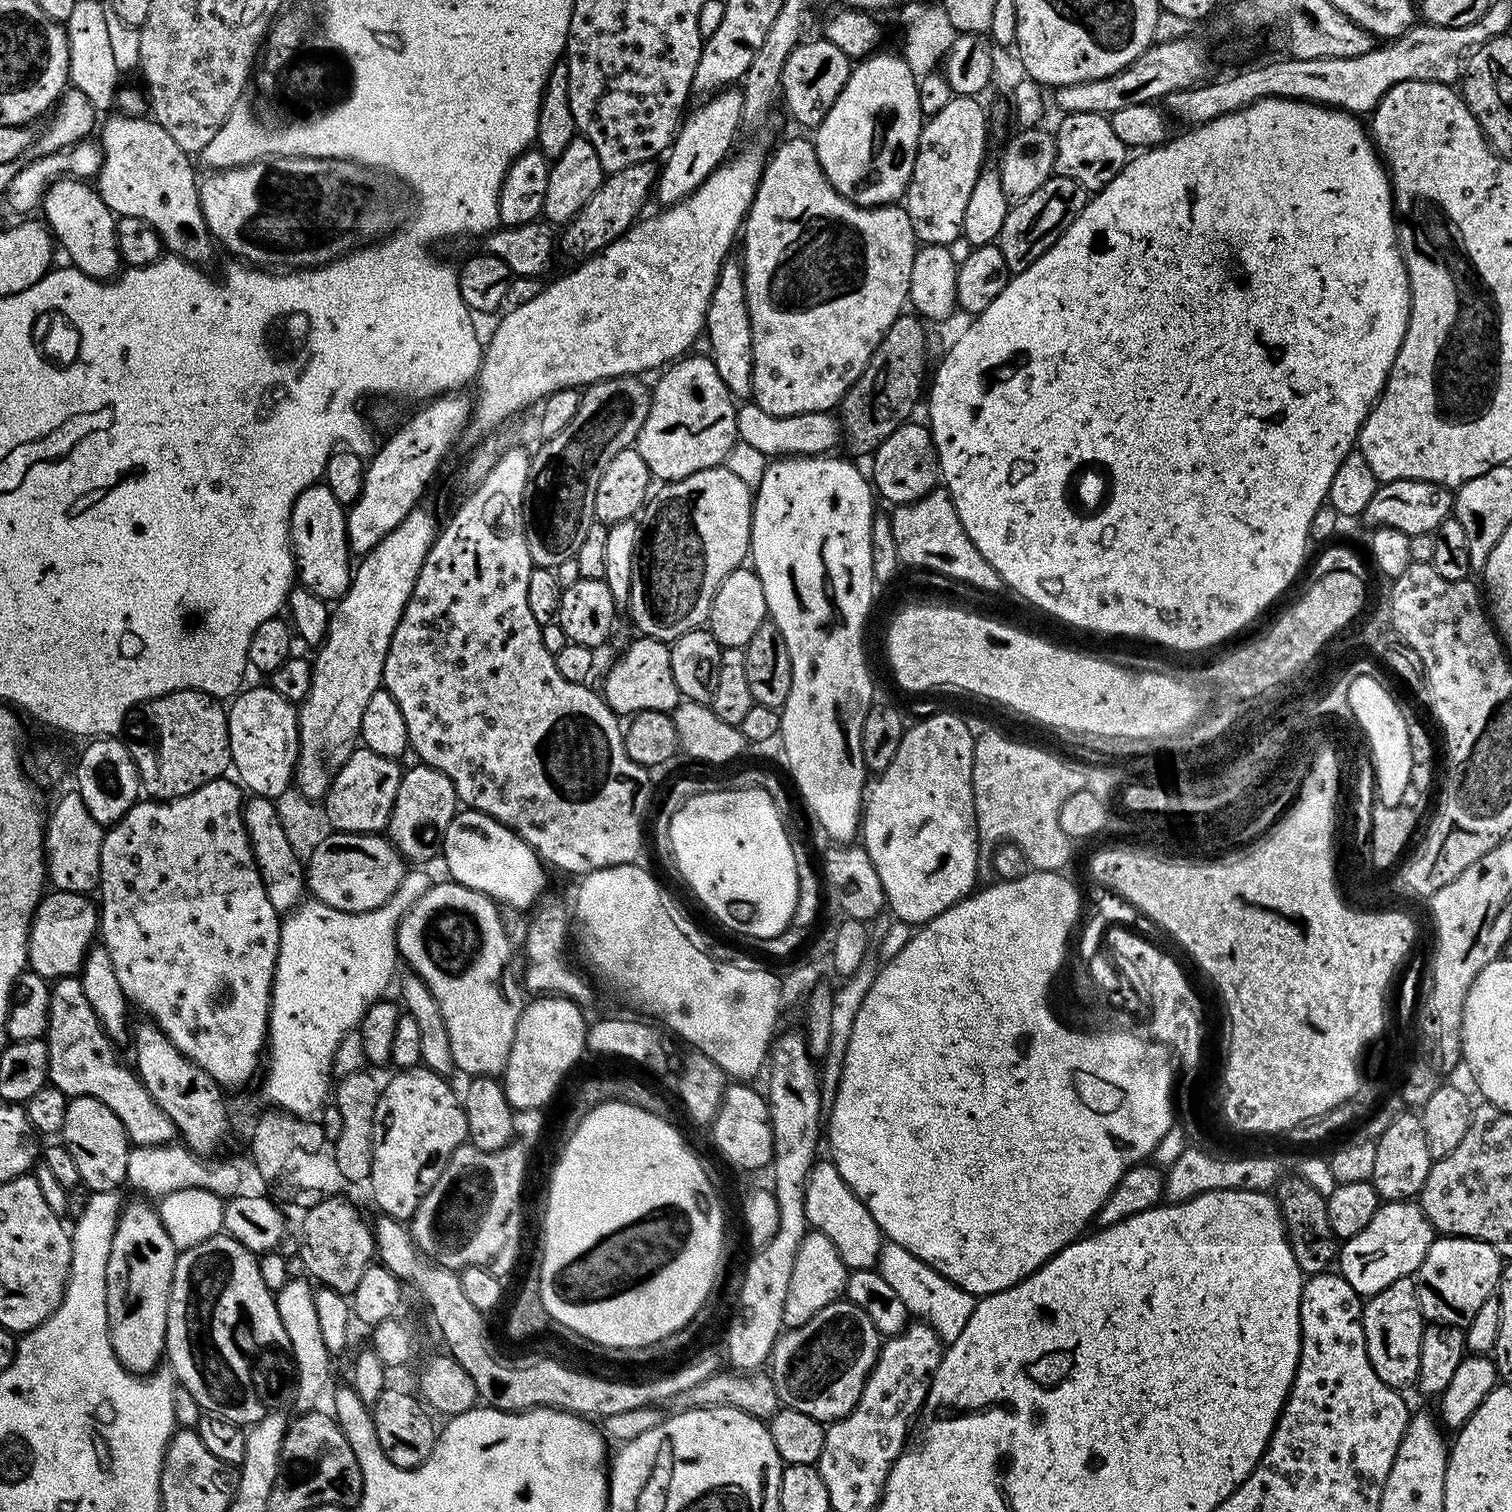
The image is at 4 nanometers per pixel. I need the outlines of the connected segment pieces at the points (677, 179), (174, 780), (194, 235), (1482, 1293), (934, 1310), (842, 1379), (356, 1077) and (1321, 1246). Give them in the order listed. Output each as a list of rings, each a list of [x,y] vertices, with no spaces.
[[[729,86],[711,93],[705,100],[708,101],[698,105],[692,113],[689,111],[676,129],[675,137],[666,153],[668,161],[663,161],[660,179],[657,180],[654,189],[655,199],[660,199],[661,205],[677,204],[678,201],[686,199],[691,192],[698,190],[698,186],[702,186],[702,182],[706,182],[712,171],[719,164],[723,164],[729,153],[733,151],[732,143],[736,140],[736,131],[740,132],[742,128],[741,89]]]
[[[193,688],[137,704],[125,719],[122,739],[134,758],[143,795],[150,800],[182,798],[206,782],[221,779],[232,768],[225,705]]]
[[[115,115],[98,128],[98,143],[104,157],[100,171],[94,177],[94,187],[100,193],[102,202],[106,202],[106,206],[117,217],[129,216],[147,222],[159,234],[161,245],[171,255],[182,258],[197,268],[207,269],[208,264],[216,258],[218,245],[212,239],[212,231],[204,220],[198,176],[196,180],[196,172],[188,161],[191,160],[189,153],[184,152],[182,146],[178,146],[178,142],[174,142],[174,138],[170,138],[170,134],[166,134],[159,123],[147,115]]]
[[[1440,1236],[1433,1239],[1422,1266],[1414,1274],[1418,1290],[1418,1306],[1422,1310],[1425,1321],[1467,1328],[1474,1314],[1478,1314],[1482,1302],[1486,1302],[1486,1298],[1497,1295],[1501,1271],[1502,1258],[1496,1253],[1494,1246],[1490,1246],[1484,1240],[1472,1240],[1469,1236]]]
[[[891,1242],[885,1243],[880,1250],[878,1271],[887,1284],[897,1292],[898,1298],[906,1305],[909,1317],[919,1323],[928,1324],[938,1334],[945,1345],[952,1344],[954,1338],[959,1338],[966,1322],[970,1322],[970,1314],[974,1314],[977,1297],[971,1296],[966,1290],[954,1286],[938,1270],[934,1270],[922,1258],[914,1258],[910,1250],[902,1250],[902,1246]]]
[[[846,1298],[835,1300],[830,1306],[818,1310],[818,1314],[814,1314],[814,1318],[802,1327],[781,1331],[770,1357],[770,1375],[781,1405],[802,1410],[802,1414],[810,1414],[821,1422],[848,1416],[862,1394],[866,1378],[880,1353],[881,1343],[882,1337],[874,1322],[870,1322],[870,1318]]]
[[[368,1070],[339,1077],[334,1084],[334,1106],[342,1113],[342,1130],[334,1142],[332,1153],[341,1181],[360,1184],[371,1181],[374,1166],[374,1110],[378,1110],[381,1081],[376,1081]]]
[[[1299,1174],[1279,1177],[1274,1188],[1274,1199],[1280,1208],[1280,1217],[1288,1233],[1288,1243],[1298,1262],[1301,1273],[1305,1277],[1316,1276],[1319,1272],[1327,1272],[1333,1267],[1338,1256],[1338,1241],[1334,1230],[1330,1230],[1330,1214],[1328,1201],[1310,1182]]]

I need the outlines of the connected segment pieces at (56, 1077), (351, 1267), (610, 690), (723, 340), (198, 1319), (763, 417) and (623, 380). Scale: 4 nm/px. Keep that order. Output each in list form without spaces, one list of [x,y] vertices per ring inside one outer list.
[[[67,976],[55,981],[51,985],[52,997],[50,998],[50,1014],[48,1015],[48,1031],[46,1033],[46,1043],[48,1046],[48,1078],[51,1087],[62,1090],[69,1098],[74,1096],[89,1096],[98,1098],[98,1102],[110,1106],[114,1114],[118,1114],[118,1122],[126,1126],[126,1134],[129,1141],[135,1147],[158,1147],[160,1145],[170,1145],[177,1139],[178,1133],[174,1122],[166,1118],[162,1106],[154,1102],[154,1098],[146,1090],[146,1086],[141,1082],[131,1067],[128,1068],[120,1061],[117,1045],[106,1034],[102,1022],[98,1020],[98,1014],[94,1014],[93,1007],[90,1006],[89,999],[82,990],[79,979],[76,976]]]
[[[326,1196],[322,1202],[303,1213],[304,1245],[300,1248],[300,1256],[304,1259],[305,1270],[309,1272],[307,1275],[317,1285],[348,1298],[354,1290],[358,1290],[358,1281],[374,1262],[376,1234],[369,1221],[368,1224],[364,1221],[363,1214],[342,1196]]]
[[[637,635],[637,640],[617,658],[604,680],[602,695],[609,708],[621,717],[631,717],[633,712],[658,710],[671,713],[682,697],[674,686],[674,674],[670,670],[670,647],[663,640],[652,636]]]
[[[729,258],[720,268],[712,297],[706,310],[704,332],[708,344],[712,347],[710,358],[714,362],[714,370],[718,370],[718,378],[726,382],[728,391],[737,401],[744,402],[752,396],[752,327],[750,314],[746,306],[746,288],[744,286],[744,270],[739,259]]]
[[[227,1234],[211,1236],[206,1238],[206,1242],[198,1242],[192,1248],[183,1249],[177,1255],[174,1266],[164,1339],[166,1364],[168,1360],[167,1367],[178,1381],[179,1387],[183,1391],[185,1388],[189,1398],[198,1407],[204,1408],[200,1410],[205,1413],[221,1416],[241,1426],[258,1423],[266,1414],[266,1409],[256,1391],[248,1360],[250,1361],[255,1345],[267,1342],[277,1342],[286,1348],[288,1346],[282,1318],[278,1318],[275,1295],[268,1289],[266,1282],[262,1282],[257,1253]]]
[[[744,402],[736,410],[738,440],[760,450],[764,457],[823,456],[842,440],[841,421],[832,412],[807,412],[793,416],[771,416],[754,402]]]
[[[615,376],[587,385],[578,402],[578,414],[574,414],[574,418],[570,418],[570,422],[566,422],[566,426],[554,434],[554,438],[544,440],[541,448],[531,453],[532,465],[528,479],[534,496],[536,492],[536,501],[533,504],[531,501],[526,531],[530,558],[535,567],[555,570],[562,566],[562,562],[576,559],[578,546],[582,546],[586,530],[590,530],[594,523],[594,494],[606,466],[610,466],[610,458],[635,445],[636,435],[642,430],[642,422],[646,422],[646,414],[650,412],[652,394],[649,385],[644,385],[642,381],[640,376]]]

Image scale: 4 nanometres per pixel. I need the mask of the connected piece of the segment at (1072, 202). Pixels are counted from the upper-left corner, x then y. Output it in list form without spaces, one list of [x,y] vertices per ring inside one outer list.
[[[1054,174],[1049,180],[1042,182],[1042,186],[1038,186],[1038,190],[1030,194],[1030,198],[1015,201],[1008,209],[1006,222],[1002,222],[998,241],[1009,273],[1025,272],[1031,264],[1038,262],[1038,258],[1046,254],[1046,250],[1050,250],[1050,246],[1054,246],[1058,238],[1062,238],[1074,218],[1082,214],[1089,199],[1088,189],[1074,182],[1074,178]]]

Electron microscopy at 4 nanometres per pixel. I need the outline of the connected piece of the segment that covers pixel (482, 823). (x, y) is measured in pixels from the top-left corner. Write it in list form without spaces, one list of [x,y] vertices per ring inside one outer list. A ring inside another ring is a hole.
[[[457,811],[456,816],[450,822],[450,826],[446,826],[444,831],[442,860],[443,856],[444,864],[448,867],[447,875],[451,879],[462,886],[470,886],[470,890],[478,890],[482,894],[486,894],[501,906],[509,904],[512,908],[530,907],[529,909],[531,909],[541,899],[539,896],[543,894],[544,887],[548,884],[548,876],[544,873],[546,865],[538,853],[513,828],[507,828],[502,822],[498,822],[481,812]]]

